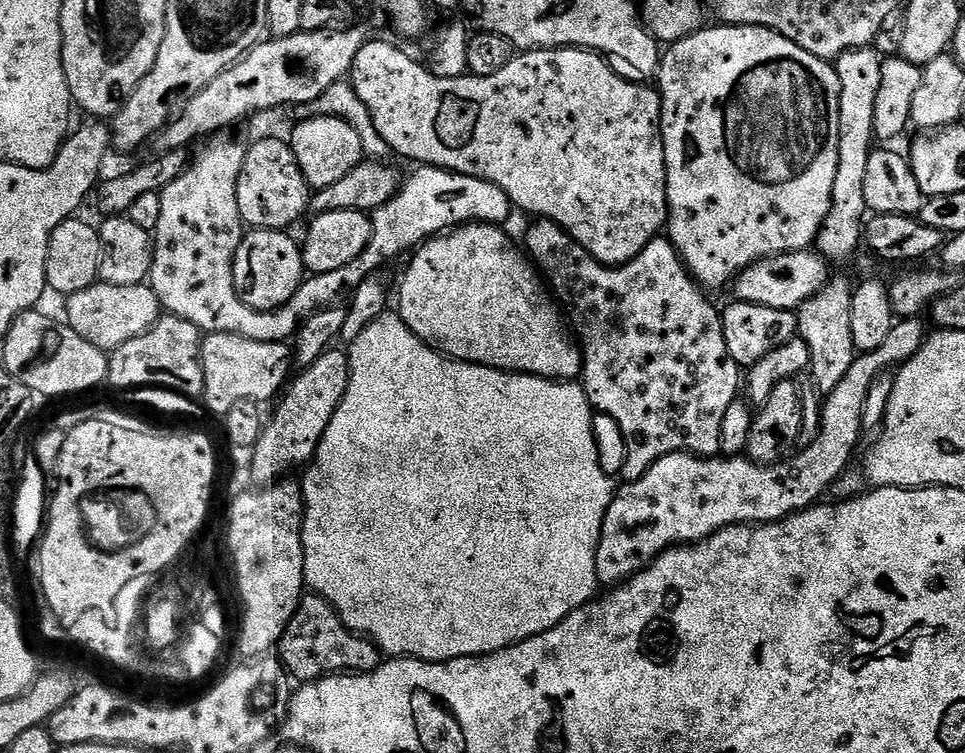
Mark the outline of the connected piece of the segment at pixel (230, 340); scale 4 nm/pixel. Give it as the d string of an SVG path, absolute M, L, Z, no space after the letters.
M213 332L203 337L200 365L204 371L202 403L214 415L224 418L232 407L243 400L275 401L293 375L294 352L285 341L253 342L251 338L242 338L238 334Z

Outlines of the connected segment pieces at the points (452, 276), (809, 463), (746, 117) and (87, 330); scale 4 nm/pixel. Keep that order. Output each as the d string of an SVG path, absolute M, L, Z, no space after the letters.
M466 224L421 244L400 284L398 315L419 340L453 360L500 368L503 372L523 372L544 380L575 381L584 366L582 349L541 273L519 247L512 245L504 231L503 227L491 224Z
M920 318L897 319L890 334L882 338L875 350L857 355L850 370L846 370L846 376L834 386L832 392L827 393L825 400L828 401L820 412L820 429L817 430L816 437L795 454L777 460L775 464L755 464L744 454L697 456L687 450L679 450L680 452L668 452L665 456L657 455L645 472L635 477L633 484L624 484L621 488L619 485L602 522L602 534L596 551L597 581L601 585L608 584L604 586L623 584L628 577L635 576L648 567L669 546L706 540L718 530L729 528L731 524L772 524L775 520L785 520L795 512L817 503L823 497L820 495L839 478L844 466L852 460L852 451L860 440L860 427L863 429L866 424L864 403L868 391L872 389L872 383L883 373L880 371L904 365L924 345L926 331L924 332L922 321Z
M705 26L699 32L690 34L682 38L676 44L667 45L666 51L660 57L660 70L658 73L658 91L660 93L660 133L664 143L664 161L666 162L666 174L668 175L668 219L666 221L666 236L672 241L680 254L684 267L692 274L693 280L705 289L724 288L733 283L744 269L749 268L756 260L762 260L766 256L777 256L783 252L802 252L805 251L816 239L816 229L824 221L825 214L828 213L829 202L832 200L832 186L834 184L834 174L837 170L839 140L836 139L836 115L838 114L838 102L840 101L840 83L836 77L835 67L827 60L819 60L814 54L802 50L794 42L787 40L785 36L780 36L777 32L771 32L769 28L749 28L747 26Z
M97 282L86 290L78 290L78 294L67 297L66 304L66 323L82 338L86 338L86 342L101 348L105 354L110 354L118 346L130 342L130 338L138 338L143 332L149 332L162 315L156 291L147 283L114 286Z

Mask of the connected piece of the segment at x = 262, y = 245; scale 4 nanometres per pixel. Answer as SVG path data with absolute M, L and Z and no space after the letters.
M252 230L239 241L238 248L244 256L244 264L237 263L234 268L236 287L246 306L259 312L273 312L281 308L298 290L306 278L304 254L299 243L296 244L284 230Z

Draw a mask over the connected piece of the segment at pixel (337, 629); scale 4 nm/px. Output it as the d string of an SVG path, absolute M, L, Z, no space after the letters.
M308 594L281 634L278 643L279 663L283 664L289 677L300 682L319 680L321 676L372 672L382 663L382 653L371 639L348 629L339 612L322 596Z

